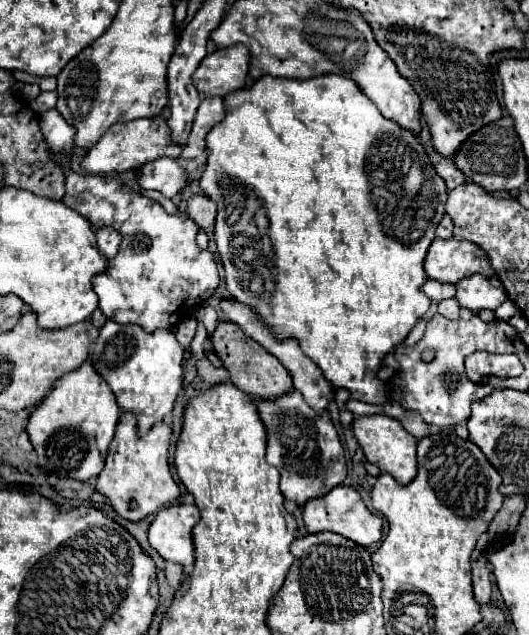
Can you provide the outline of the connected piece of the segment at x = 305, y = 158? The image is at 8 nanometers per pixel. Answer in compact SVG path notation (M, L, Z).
M333 74L305 82L277 82L273 76L263 76L251 88L241 88L231 92L231 96L225 96L225 120L209 132L207 148L211 152L207 168L201 176L201 190L217 204L217 222L213 234L225 268L225 284L233 300L253 308L257 318L273 332L277 340L297 340L301 350L321 368L323 376L335 388L349 390L351 398L359 402L385 404L387 392L383 382L377 378L377 372L383 366L385 356L405 340L417 320L429 310L431 300L421 292L421 286L427 282L423 260L435 238L435 228L443 218L447 200L447 188L441 182L441 176L437 176L433 170L433 164L419 138L415 138L409 130L397 128L397 124L385 120L381 112L377 112L377 106L371 104L371 100L363 96L357 84L353 84L349 78Z

